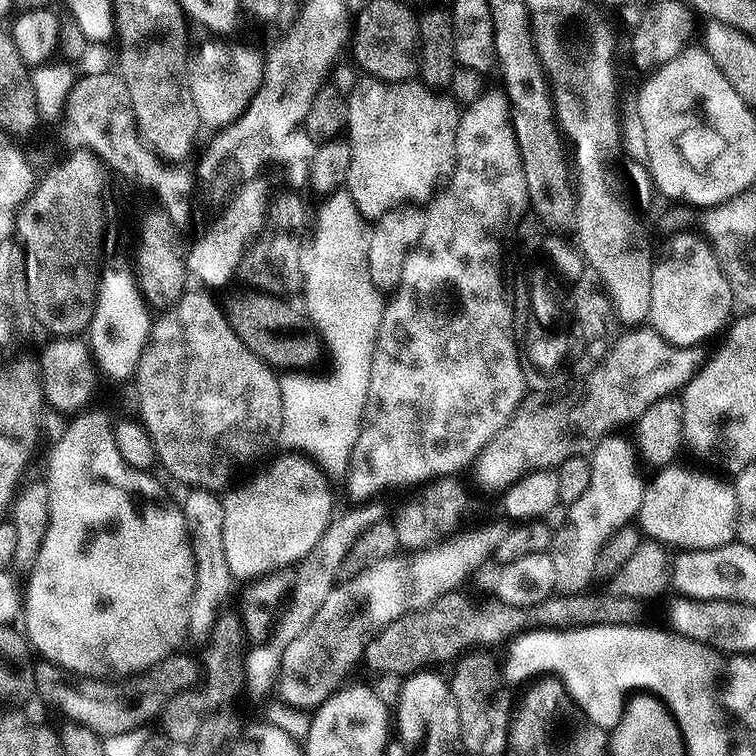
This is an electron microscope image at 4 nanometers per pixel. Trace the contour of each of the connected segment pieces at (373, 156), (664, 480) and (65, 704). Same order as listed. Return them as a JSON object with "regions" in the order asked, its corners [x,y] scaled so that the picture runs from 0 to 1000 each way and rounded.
{"regions":[[[[556,108],[488,111],[488,116],[478,115],[458,138],[458,184],[466,200],[458,253],[466,258],[468,272],[483,292],[501,294],[515,280],[528,276],[528,270],[556,270],[569,263],[582,238],[591,239],[599,231],[604,221],[603,184],[611,148],[607,142],[603,144],[601,134],[587,128],[591,126],[578,124]]],[[[898,614],[880,615],[869,627],[865,638],[862,636],[853,644],[849,669],[847,671],[847,679],[843,683],[843,692],[847,701],[864,716],[876,718],[877,721],[892,722],[890,725],[897,728],[915,729],[918,726],[944,726],[952,721],[960,721],[970,718],[974,708],[974,692],[975,692],[975,656],[974,647],[970,639],[963,639],[952,632],[947,632],[939,627],[931,624],[923,624],[905,616],[897,616]]],[[[243,866],[221,868],[218,873],[189,890],[184,896],[185,926],[175,926],[171,931],[164,926],[157,926],[153,921],[131,921],[127,915],[110,915],[108,911],[89,905],[83,899],[86,896],[62,876],[48,878],[50,915],[54,922],[58,919],[91,954],[119,962],[122,967],[127,967],[134,974],[159,972],[192,956],[190,937],[193,940],[201,942],[205,937],[214,935],[217,930],[221,933],[233,921],[238,921],[243,915],[254,915],[266,903],[266,874],[261,869],[258,873],[254,868]]]]}

